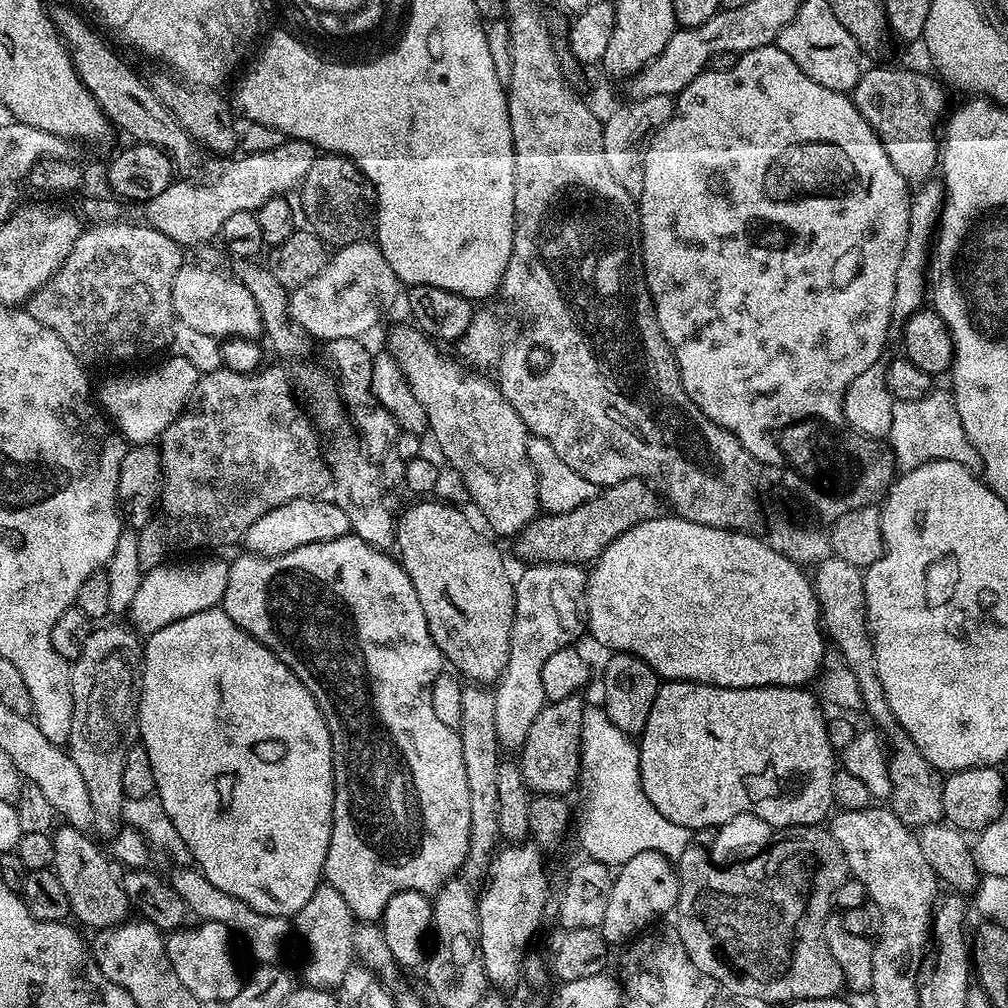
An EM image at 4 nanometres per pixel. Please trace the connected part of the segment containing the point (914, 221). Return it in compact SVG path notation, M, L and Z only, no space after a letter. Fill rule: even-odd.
M929 178L917 188L920 189L912 192L906 250L902 250L902 262L898 265L898 282L894 282L892 322L896 326L903 325L905 320L925 307L926 269L930 264L930 249L940 222L940 211L944 209L944 186L939 179Z

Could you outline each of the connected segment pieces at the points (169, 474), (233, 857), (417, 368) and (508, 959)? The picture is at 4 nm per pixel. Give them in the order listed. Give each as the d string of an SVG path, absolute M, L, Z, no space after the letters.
M270 364L261 366L254 372L235 372L229 368L221 367L216 372L203 373L200 381L194 386L188 405L184 407L180 417L160 436L158 451L160 453L160 465L164 468L164 487L160 489L160 503L156 515L153 516L148 527L139 529L136 538L138 562L144 569L157 568L159 564L165 563L171 557L168 556L171 552L184 552L187 548L224 548L227 544L238 543L239 540L241 543L250 530L250 526L254 526L254 522L258 522L258 518L262 518L262 514L270 514L270 510L274 510L291 500L320 498L329 491L332 482L332 470L328 466L327 459L322 455L321 445L320 448L316 445L317 433L314 431L314 425L307 411L298 403L293 377L292 380L288 377L288 372L282 365Z
M223 607L207 608L198 614L190 614L186 618L182 618L178 622L174 622L170 626L166 626L162 630L151 633L143 641L144 645L144 680L140 683L140 727L142 729L142 743L146 754L150 754L150 766L154 766L154 782L156 783L155 797L162 802L162 810L166 810L166 814L170 814L170 822L174 822L174 830L178 830L178 834L182 834L182 842L186 842L186 846L190 850L195 867L202 873L207 880L214 886L218 886L218 890L222 890L226 894L230 894L234 898L238 898L242 902L246 902L246 906L250 906L254 910L258 910L262 914L270 914L271 916L287 916L295 917L298 910L302 910L302 906L306 906L306 902L310 902L310 898L314 894L314 890L322 882L324 875L324 863L326 862L327 847L330 846L330 834L332 833L332 807L334 806L334 770L332 769L332 739L330 738L330 730L326 726L326 722L322 718L322 714L318 710L318 706L314 702L314 698L307 695L306 686L302 686L300 679L293 674L290 666L286 666L286 662L282 662L274 655L269 648L258 646L256 640L246 631L240 630L240 627L224 613Z
M408 322L398 325L389 334L386 344L387 351L398 362L402 374L406 374L406 382L410 382L414 398L418 398L418 402L422 402L422 410L426 410L430 436L436 439L441 454L456 467L469 498L476 503L476 508L484 515L485 522L498 535L515 538L541 511L534 466L528 457L528 427L524 425L522 418L518 418L518 410L514 410L514 406L506 402L499 387L484 377L487 375L465 370L455 359L447 360L435 347L439 348L419 328Z
M512 842L501 847L492 858L490 875L478 896L478 930L482 962L489 985L508 988L521 979L524 951L540 928L548 904L548 876L544 873L545 853L532 842Z

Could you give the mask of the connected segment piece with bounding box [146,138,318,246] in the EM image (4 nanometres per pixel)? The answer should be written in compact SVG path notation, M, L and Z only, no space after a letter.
M285 139L284 144L266 150L264 153L241 155L224 172L224 177L217 184L189 182L177 179L162 194L147 201L148 216L151 227L157 228L166 238L174 243L187 246L204 246L220 235L222 226L230 214L239 212L255 212L270 198L284 196L288 191L299 189L310 174L310 166L314 166L318 152L313 145L304 140Z

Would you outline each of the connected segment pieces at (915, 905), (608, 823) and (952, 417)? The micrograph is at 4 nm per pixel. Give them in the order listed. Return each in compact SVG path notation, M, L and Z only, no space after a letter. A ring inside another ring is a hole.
M869 806L862 810L837 811L831 817L830 831L834 842L838 842L842 854L846 858L849 873L860 879L867 899L871 903L872 900L876 903L874 912L879 920L880 937L883 940L892 940L892 943L897 944L916 940L916 932L930 932L934 915L934 901L937 899L938 877L936 871L930 866L930 862L926 862L926 857L922 854L922 846L917 833L903 824L888 806Z
M585 707L582 718L582 734L580 735L580 767L584 777L582 788L588 793L584 796L584 809L580 812L580 844L585 848L587 855L593 860L602 862L609 866L619 866L630 862L634 854L643 852L656 852L660 856L673 862L679 861L680 856L693 843L693 829L686 826L678 826L670 822L646 798L646 794L640 785L640 750L637 741L631 735L618 730L606 713L603 707Z
M933 390L926 398L918 398L918 402L895 401L886 443L892 448L895 467L900 470L917 468L926 462L939 460L958 462L973 470L981 467L978 450L974 450L970 438L966 438L958 410L947 391Z

